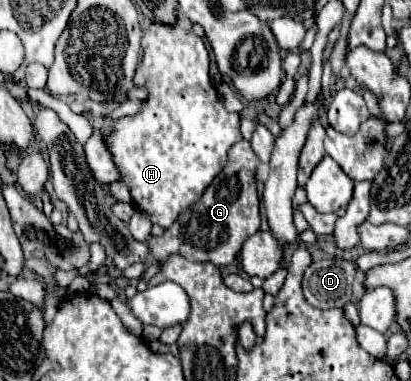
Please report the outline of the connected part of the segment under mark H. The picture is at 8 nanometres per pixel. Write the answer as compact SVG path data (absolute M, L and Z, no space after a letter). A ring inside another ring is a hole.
M179 16L173 24L149 22L143 34L143 54L133 76L137 88L147 88L147 98L141 110L135 116L125 118L107 118L95 116L91 112L83 114L97 132L103 132L103 142L111 152L111 158L121 174L121 182L131 190L131 198L139 210L143 210L153 224L169 228L179 214L193 206L213 182L213 178L227 164L227 150L241 140L239 132L239 114L231 114L223 108L219 94L209 78L209 52L205 42L191 34L191 22L185 16Z

